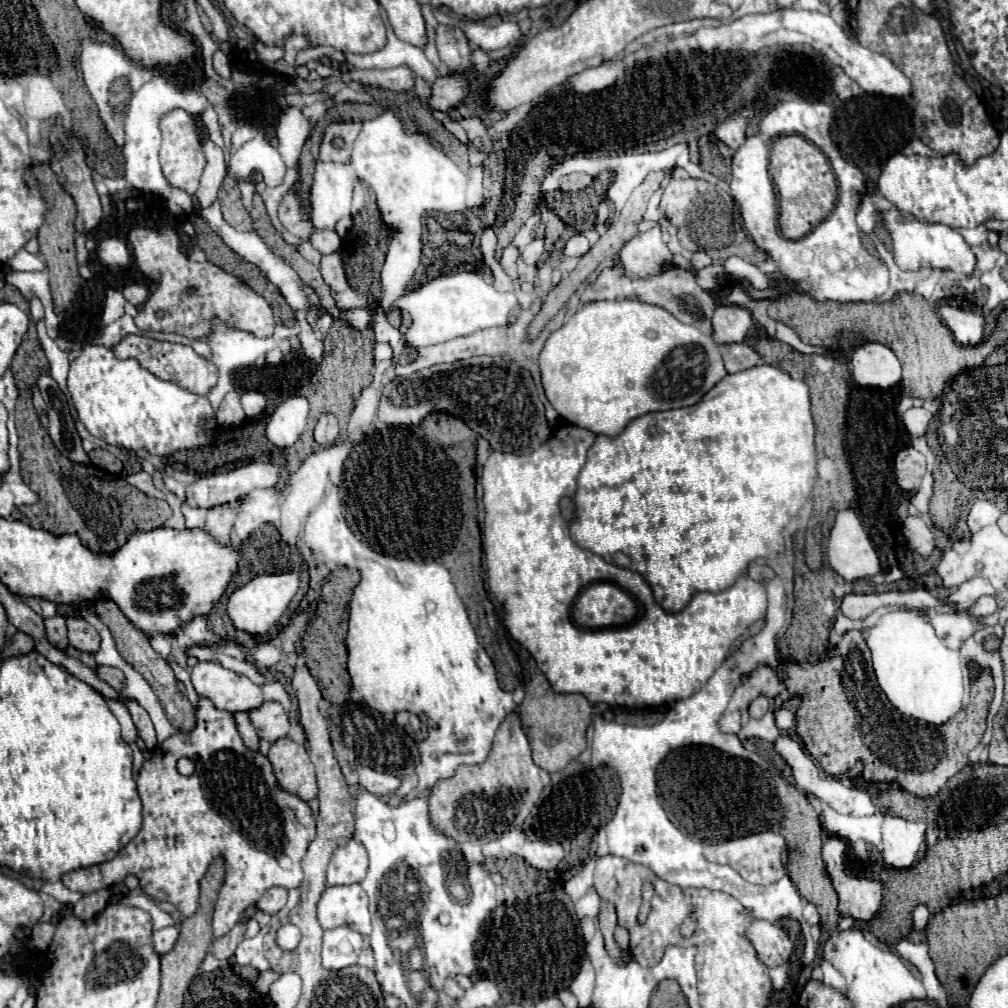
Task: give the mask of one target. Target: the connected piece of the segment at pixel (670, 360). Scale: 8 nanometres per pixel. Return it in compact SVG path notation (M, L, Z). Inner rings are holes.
M595 301L583 305L561 329L549 335L539 355L539 369L545 395L553 409L567 423L607 437L619 435L641 415L695 405L727 375L719 347L709 335L677 321L665 309L641 301Z

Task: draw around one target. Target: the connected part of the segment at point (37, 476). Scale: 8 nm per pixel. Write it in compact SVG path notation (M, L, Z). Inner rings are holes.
M31 323L31 329L23 337L23 343L19 345L11 363L11 371L19 389L15 419L21 439L21 475L25 477L25 483L29 483L29 487L33 487L41 495L41 501L29 507L29 513L25 513L25 517L31 527L41 527L55 535L75 533L89 549L113 553L129 539L131 533L161 527L171 515L171 509L161 499L147 499L145 493L129 485L123 477L105 473L105 469L97 469L95 465L73 463L55 449L51 437L47 435L47 429L39 423L39 415L31 403L31 387L41 373L41 359L45 359L45 355L39 347L37 333ZM49 479L59 479L63 493L59 489L53 491L53 487L49 487Z

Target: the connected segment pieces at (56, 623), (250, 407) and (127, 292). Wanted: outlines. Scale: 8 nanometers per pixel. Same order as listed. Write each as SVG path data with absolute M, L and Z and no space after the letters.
M55 615L51 619L45 619L45 633L47 633L47 641L65 651L67 649L67 629L65 629L65 619L61 615Z
M255 391L243 393L241 401L243 401L243 409L247 417L259 417L263 409L267 407L267 397L255 397Z
M131 283L131 285L127 285L127 287L123 289L123 297L125 297L131 305L139 307L139 305L143 305L143 301L147 299L147 289L145 289L145 285Z

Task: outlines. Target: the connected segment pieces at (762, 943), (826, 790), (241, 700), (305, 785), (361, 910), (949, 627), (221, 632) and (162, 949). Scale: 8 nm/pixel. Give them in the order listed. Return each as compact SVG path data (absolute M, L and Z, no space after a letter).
M753 921L745 933L753 943L759 959L767 967L777 967L785 963L793 953L793 943L781 927L771 925L769 921Z
M779 735L777 741L775 741L775 749L777 749L777 751L781 753L781 757L791 765L793 777L795 777L797 785L799 785L801 789L805 789L805 791L817 795L817 797L819 797L823 803L827 803L831 809L835 809L835 811L839 811L839 813L845 813L845 815L857 815L857 817L879 813L879 809L877 809L873 797L871 797L867 791L859 791L859 789L855 789L855 787L845 787L845 785L841 785L837 779L829 777L825 771L821 771L821 769L813 763L813 759L809 757L809 753L805 753L805 749L803 749L797 741L793 741L789 735Z
M197 663L191 669L191 683L199 697L209 697L217 705L217 709L229 709L231 713L255 709L257 705L261 705L261 701L265 701L259 685L255 685L251 679L247 679L239 673L223 669L217 663Z
M281 737L271 745L269 761L273 765L273 773L279 785L303 801L311 801L317 797L317 781L315 769L309 759L305 745L295 743L289 737Z
M357 883L343 887L327 887L317 903L317 915L323 929L349 925L361 935L371 933L367 893Z
M927 613L935 633L941 637L941 641L949 649L959 649L965 639L969 639L979 627L983 627L979 621L971 621L969 617L961 615L951 615L951 613Z
M227 595L215 605L215 609L207 615L207 623L209 623L209 629L215 633L215 635L219 635L221 639L235 639L235 627L233 627L233 623L229 621L229 617L227 617L227 613L225 613L225 605L227 605Z
M165 927L159 931L153 931L153 949L159 955L165 955L165 953L169 953L169 949L173 949L177 937L179 937L177 927Z

